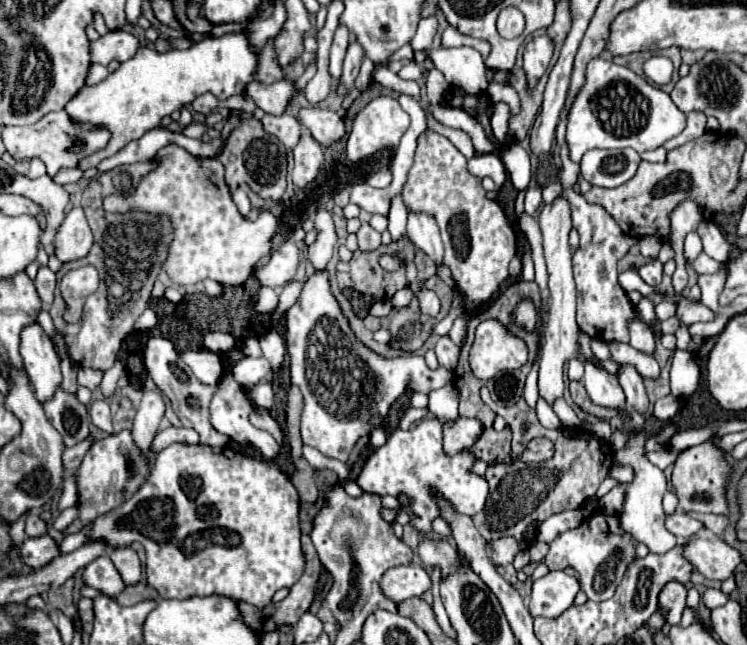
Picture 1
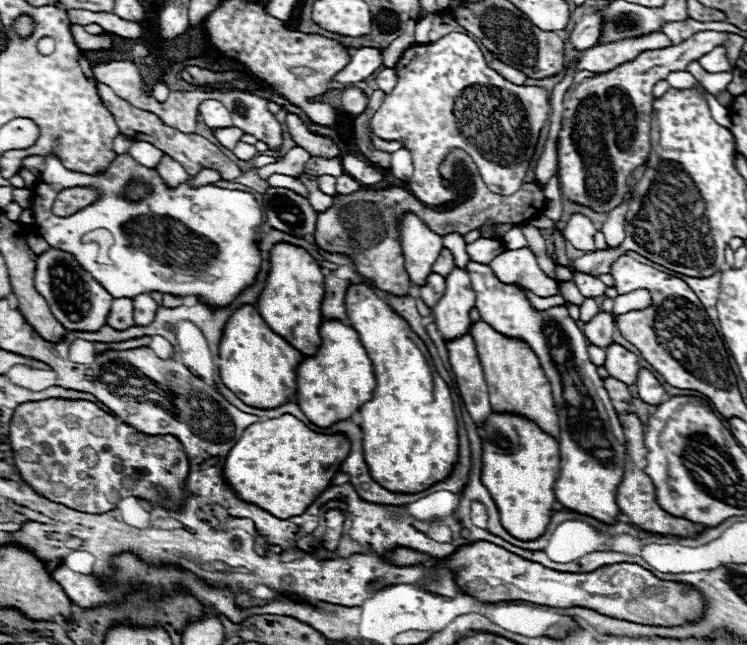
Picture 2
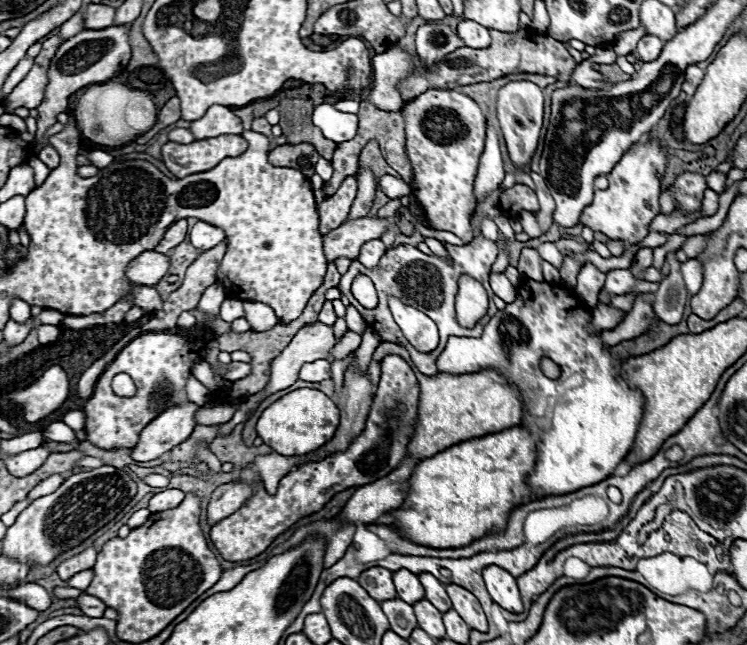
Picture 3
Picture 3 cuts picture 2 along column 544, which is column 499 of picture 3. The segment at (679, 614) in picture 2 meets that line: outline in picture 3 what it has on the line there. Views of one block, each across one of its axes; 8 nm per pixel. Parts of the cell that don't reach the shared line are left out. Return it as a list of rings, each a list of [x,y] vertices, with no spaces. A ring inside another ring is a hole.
[[[486,566],[482,574],[490,596],[498,606],[502,606],[508,612],[522,612],[522,600],[514,576],[510,576],[500,566]]]

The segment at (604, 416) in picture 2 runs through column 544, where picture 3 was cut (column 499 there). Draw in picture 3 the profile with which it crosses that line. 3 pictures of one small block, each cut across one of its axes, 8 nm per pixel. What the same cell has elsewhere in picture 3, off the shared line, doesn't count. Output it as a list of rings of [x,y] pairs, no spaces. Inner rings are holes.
[[[526,278],[518,288],[516,300],[506,304],[504,310],[498,310],[492,316],[492,320],[484,326],[480,338],[450,336],[444,352],[436,360],[440,374],[472,374],[482,370],[496,370],[518,392],[524,412],[520,426],[534,436],[538,452],[536,466],[526,478],[526,484],[534,498],[564,496],[566,492],[576,492],[578,488],[598,484],[598,480],[610,476],[630,452],[638,430],[638,422],[642,418],[642,394],[638,390],[628,388],[626,382],[620,378],[620,364],[624,360],[608,354],[608,348],[600,342],[600,334],[588,334],[590,320],[592,316],[586,304],[582,304],[568,290],[560,288],[558,284],[534,282]],[[542,356],[554,360],[560,366],[560,378],[550,380],[540,372],[538,360]]]

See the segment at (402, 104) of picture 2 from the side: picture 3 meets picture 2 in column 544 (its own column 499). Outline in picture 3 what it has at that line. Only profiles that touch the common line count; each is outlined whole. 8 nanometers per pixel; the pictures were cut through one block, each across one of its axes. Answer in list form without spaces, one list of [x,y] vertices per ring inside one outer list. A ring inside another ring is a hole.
[[[528,80],[508,82],[496,98],[496,114],[500,120],[500,128],[504,132],[504,140],[508,146],[510,156],[514,158],[514,164],[530,164],[530,156],[536,150],[540,130],[542,130],[542,118],[544,118],[544,96],[542,90]]]

